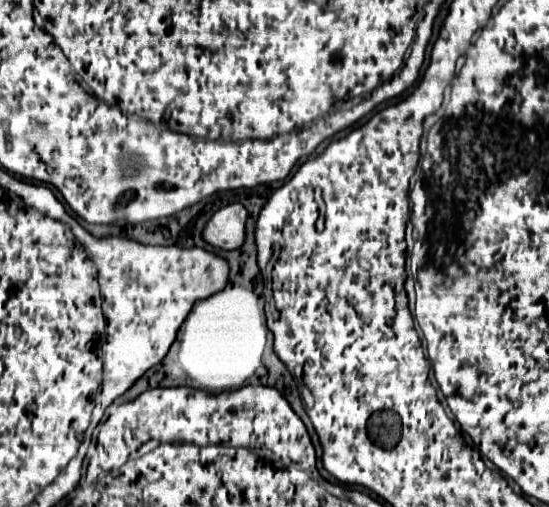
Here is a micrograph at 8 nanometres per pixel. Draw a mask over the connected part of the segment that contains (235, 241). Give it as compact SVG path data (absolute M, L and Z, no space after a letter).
M233 202L217 210L203 228L203 240L219 250L235 250L245 240L247 210L243 204Z

